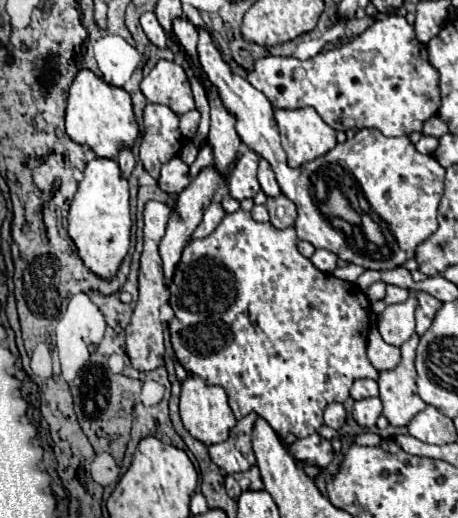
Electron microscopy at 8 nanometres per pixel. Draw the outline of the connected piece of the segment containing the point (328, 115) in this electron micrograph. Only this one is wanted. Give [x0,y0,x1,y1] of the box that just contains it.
[246,16,440,136]

